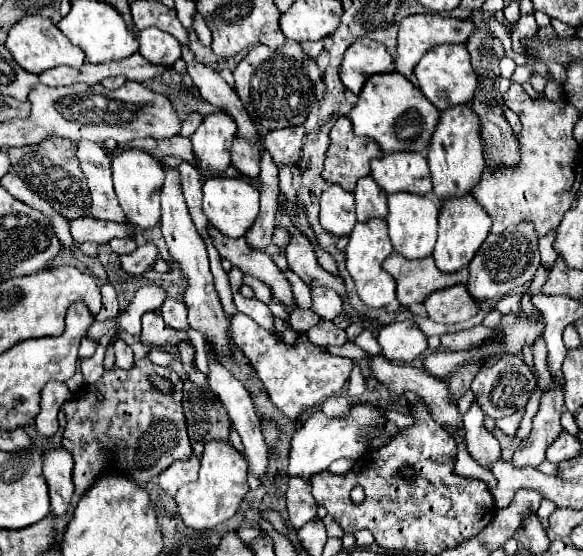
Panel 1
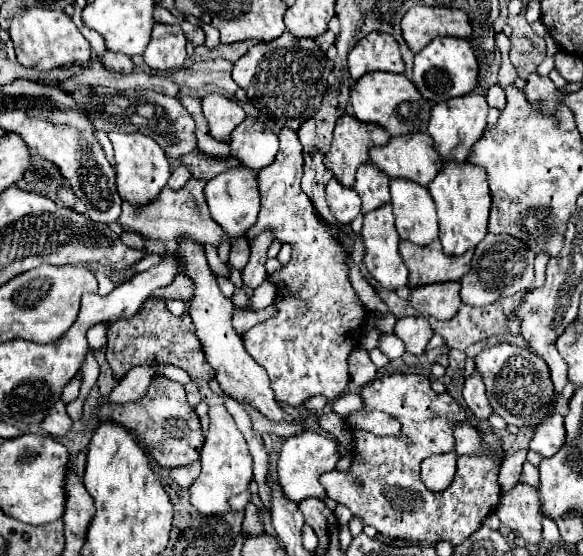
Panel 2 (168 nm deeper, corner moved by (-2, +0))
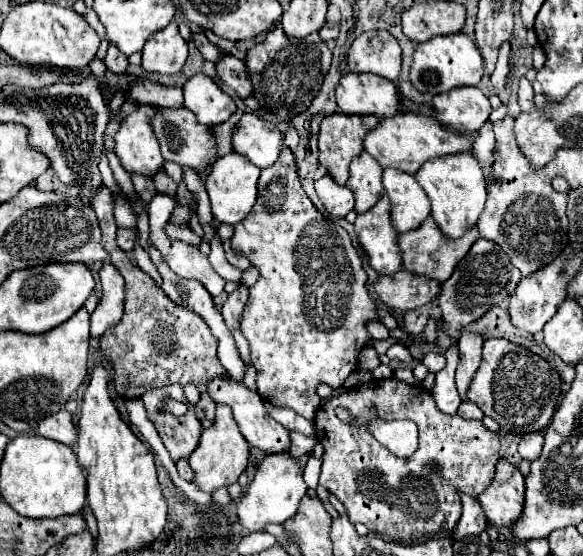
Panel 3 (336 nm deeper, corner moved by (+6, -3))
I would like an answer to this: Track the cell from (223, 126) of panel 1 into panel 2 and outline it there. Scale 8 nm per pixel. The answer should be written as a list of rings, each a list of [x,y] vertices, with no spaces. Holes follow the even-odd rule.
[[[206,94],[202,98],[202,112],[210,124],[210,134],[222,142],[246,118],[242,106],[222,94]]]

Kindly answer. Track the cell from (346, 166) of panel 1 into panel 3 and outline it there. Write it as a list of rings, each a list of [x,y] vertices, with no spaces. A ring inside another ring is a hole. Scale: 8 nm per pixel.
[[[328,115],[320,123],[318,147],[320,147],[320,165],[328,169],[332,179],[338,185],[348,181],[350,161],[364,151],[362,141],[378,125],[374,115]]]

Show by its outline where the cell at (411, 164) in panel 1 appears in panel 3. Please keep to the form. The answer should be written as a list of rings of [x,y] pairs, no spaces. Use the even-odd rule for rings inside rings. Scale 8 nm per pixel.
[[[404,113],[398,115],[396,119],[386,119],[376,125],[374,131],[370,131],[364,139],[364,149],[386,169],[398,169],[408,175],[414,175],[426,161],[444,157],[444,155],[454,155],[454,153],[468,153],[472,151],[476,137],[472,135],[456,135],[446,129],[442,129],[434,119],[424,117],[424,115],[414,115],[414,113]]]

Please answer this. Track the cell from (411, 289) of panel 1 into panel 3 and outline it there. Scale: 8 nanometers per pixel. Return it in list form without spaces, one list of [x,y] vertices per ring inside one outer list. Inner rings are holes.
[[[428,217],[416,231],[408,231],[404,235],[398,237],[398,245],[402,249],[404,255],[404,269],[410,271],[412,275],[420,275],[420,277],[428,277],[428,279],[436,279],[436,281],[446,281],[454,267],[458,265],[458,261],[470,251],[470,247],[474,245],[474,241],[478,239],[478,231],[476,227],[472,227],[472,231],[468,231],[468,235],[464,235],[464,239],[444,239],[436,227],[436,223],[432,223],[432,217]]]

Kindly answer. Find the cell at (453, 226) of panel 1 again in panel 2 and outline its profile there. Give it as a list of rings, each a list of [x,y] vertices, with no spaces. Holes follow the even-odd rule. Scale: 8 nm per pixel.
[[[446,162],[436,174],[428,190],[438,208],[440,220],[440,242],[444,252],[450,256],[462,256],[466,250],[474,248],[488,232],[488,212],[490,212],[490,190],[484,168],[466,162]]]

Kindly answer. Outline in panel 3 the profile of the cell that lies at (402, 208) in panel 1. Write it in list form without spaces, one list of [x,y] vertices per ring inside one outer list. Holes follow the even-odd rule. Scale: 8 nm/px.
[[[384,169],[382,183],[390,197],[390,219],[396,233],[408,233],[418,229],[430,215],[428,197],[416,179],[408,173]]]

